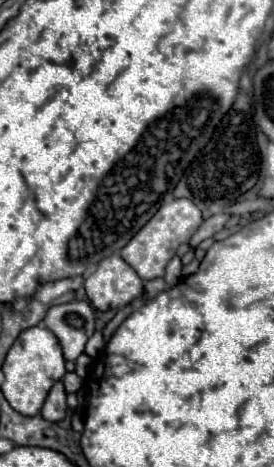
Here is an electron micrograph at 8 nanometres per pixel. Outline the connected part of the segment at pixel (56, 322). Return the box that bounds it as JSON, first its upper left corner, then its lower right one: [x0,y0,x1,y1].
[43,300,95,360]

